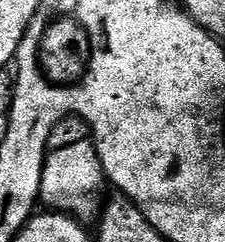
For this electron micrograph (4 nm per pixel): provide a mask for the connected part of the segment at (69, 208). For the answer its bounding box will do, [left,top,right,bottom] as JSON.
[38,140,106,224]

